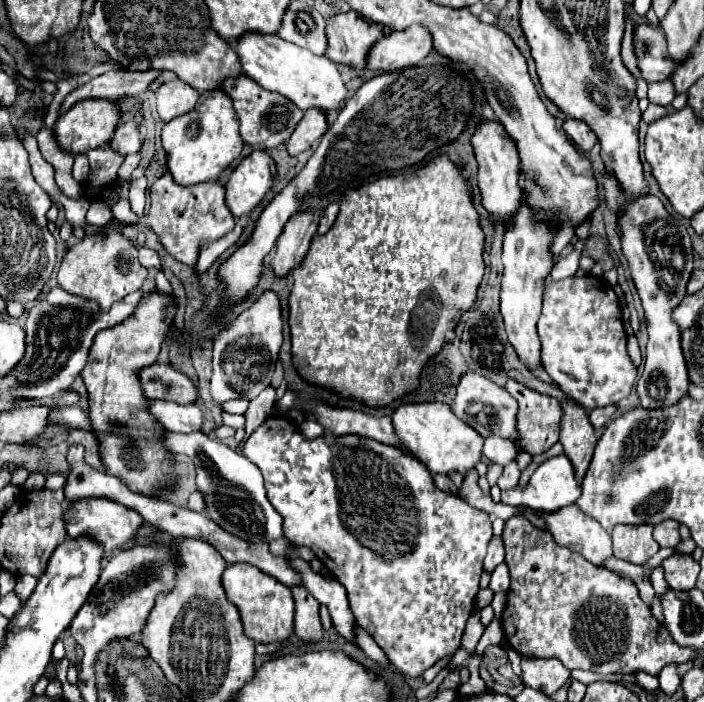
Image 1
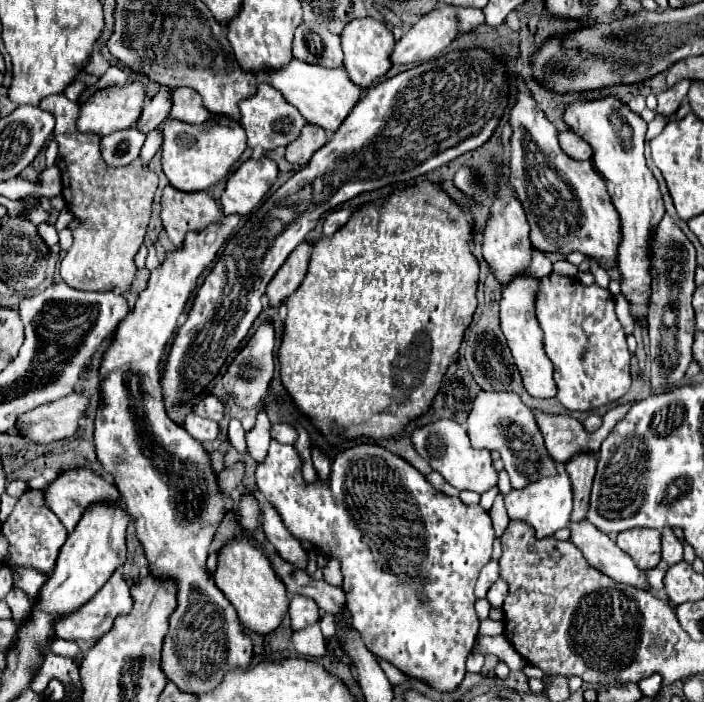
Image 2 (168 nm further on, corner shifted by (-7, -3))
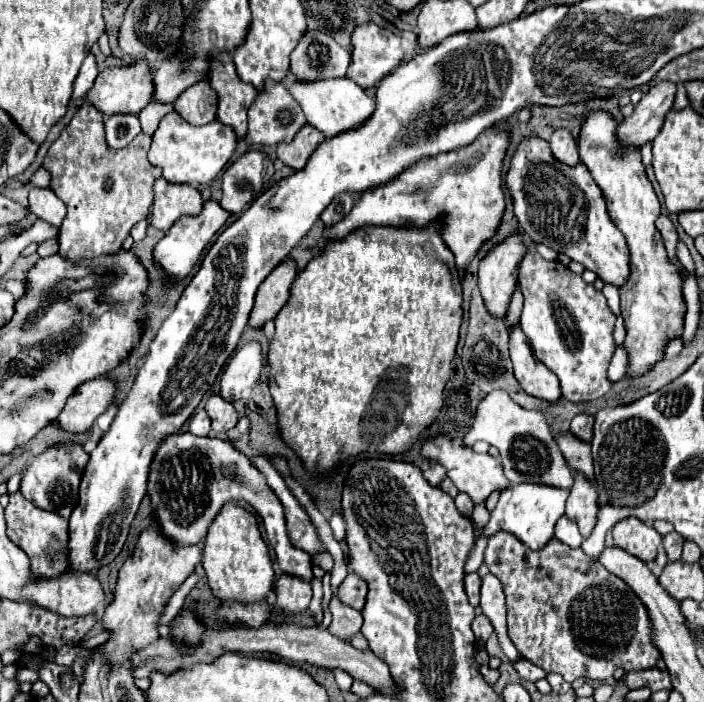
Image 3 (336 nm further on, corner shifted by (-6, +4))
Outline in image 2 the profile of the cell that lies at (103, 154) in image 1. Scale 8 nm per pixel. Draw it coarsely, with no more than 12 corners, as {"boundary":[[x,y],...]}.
{"boundary":[[138,129],[100,139],[106,165],[130,165],[144,145]]}

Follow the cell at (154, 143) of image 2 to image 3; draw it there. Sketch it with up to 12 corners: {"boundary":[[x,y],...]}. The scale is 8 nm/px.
{"boundary":[[155,102],[139,112],[143,132],[151,136],[159,120],[173,110],[171,104]]}

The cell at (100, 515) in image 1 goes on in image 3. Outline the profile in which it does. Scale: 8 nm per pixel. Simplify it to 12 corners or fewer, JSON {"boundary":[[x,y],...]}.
{"boundary":[[51,446],[21,474],[19,492],[69,518],[89,454]]}

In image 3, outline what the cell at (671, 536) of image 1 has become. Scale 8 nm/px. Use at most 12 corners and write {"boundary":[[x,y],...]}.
{"boundary":[[677,532],[663,536],[669,560],[681,558],[683,536]]}

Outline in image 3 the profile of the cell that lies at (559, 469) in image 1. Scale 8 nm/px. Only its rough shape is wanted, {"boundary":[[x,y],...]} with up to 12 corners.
{"boundary":[[515,484],[501,492],[485,528],[531,550],[553,538],[565,490]]}

